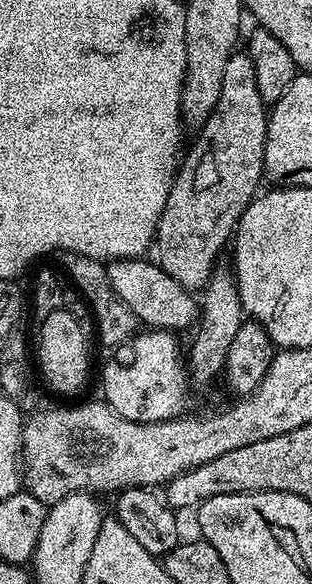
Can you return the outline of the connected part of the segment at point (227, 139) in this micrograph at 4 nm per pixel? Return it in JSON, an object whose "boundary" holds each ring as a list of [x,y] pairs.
{"boundary":[[[234,51],[231,59],[227,59],[227,71],[223,71],[223,91],[219,91],[219,103],[215,103],[209,118],[196,130],[194,137],[197,138],[190,149],[188,146],[180,162],[165,210],[157,224],[156,264],[187,290],[204,290],[214,269],[218,268],[217,256],[224,249],[226,252],[227,246],[237,232],[237,222],[262,188],[260,185],[265,172],[268,122],[267,102],[259,95],[259,87],[255,85],[255,67],[249,54],[245,51]]]}

